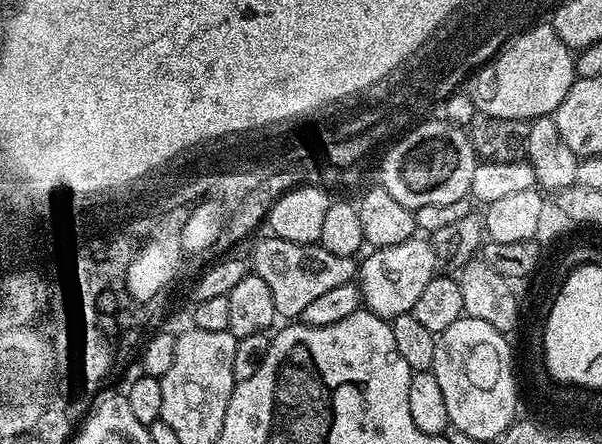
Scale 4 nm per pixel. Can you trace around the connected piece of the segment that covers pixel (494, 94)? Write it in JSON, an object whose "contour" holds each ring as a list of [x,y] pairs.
{"contour":[[[552,25],[530,29],[525,29],[521,38],[513,37],[507,48],[501,49],[467,79],[466,93],[474,100],[479,113],[499,118],[543,118],[555,114],[566,92],[570,92],[577,79],[573,51],[556,35]]]}

